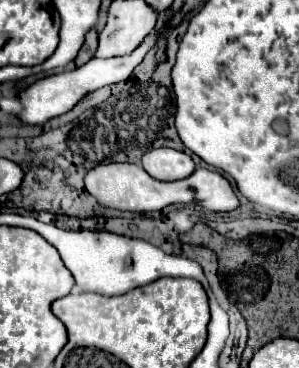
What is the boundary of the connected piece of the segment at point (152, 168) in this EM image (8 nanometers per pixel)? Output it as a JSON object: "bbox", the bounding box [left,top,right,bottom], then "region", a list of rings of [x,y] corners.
{"bbox":[143,148,195,180],"region":[[[157,148],[143,156],[143,168],[157,180],[183,180],[195,170],[189,154],[173,148]]]}

